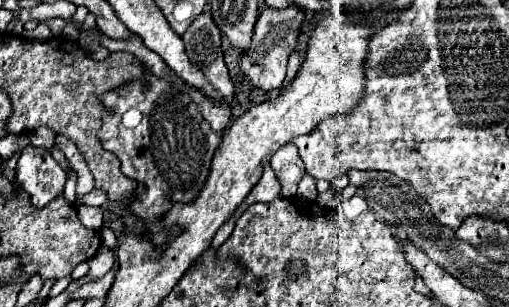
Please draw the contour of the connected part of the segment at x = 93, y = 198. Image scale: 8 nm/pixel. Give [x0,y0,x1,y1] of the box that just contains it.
[76,189,106,207]

